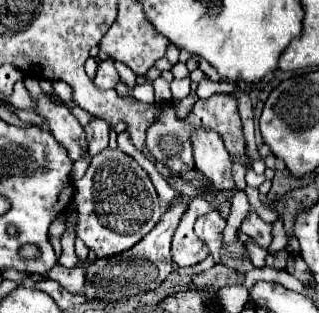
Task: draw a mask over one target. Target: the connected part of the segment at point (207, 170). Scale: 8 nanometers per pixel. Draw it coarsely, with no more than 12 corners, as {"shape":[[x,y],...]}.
{"shape":[[195,131],[195,167],[217,191],[235,189],[231,155],[213,131]]}

